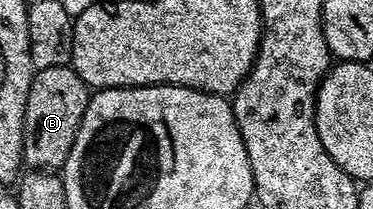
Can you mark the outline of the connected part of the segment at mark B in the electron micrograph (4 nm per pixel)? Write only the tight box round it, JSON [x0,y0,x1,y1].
[22,66,92,170]

